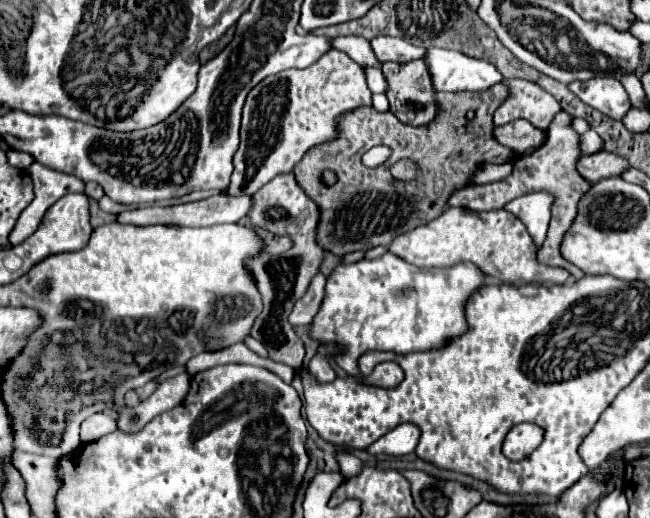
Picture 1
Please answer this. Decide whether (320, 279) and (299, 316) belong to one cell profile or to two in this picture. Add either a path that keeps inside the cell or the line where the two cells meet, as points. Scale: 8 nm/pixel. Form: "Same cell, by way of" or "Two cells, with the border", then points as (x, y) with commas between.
Same cell, by way of (315, 302)

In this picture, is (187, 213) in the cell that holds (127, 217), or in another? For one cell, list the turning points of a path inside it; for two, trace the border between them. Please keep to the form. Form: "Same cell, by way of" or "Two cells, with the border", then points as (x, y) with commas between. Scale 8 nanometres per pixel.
Same cell, by way of (157, 217)

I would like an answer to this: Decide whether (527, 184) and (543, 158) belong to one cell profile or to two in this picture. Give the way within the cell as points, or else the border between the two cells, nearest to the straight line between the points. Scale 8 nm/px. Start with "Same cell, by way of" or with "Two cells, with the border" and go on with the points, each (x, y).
Same cell, by way of (537, 181)

